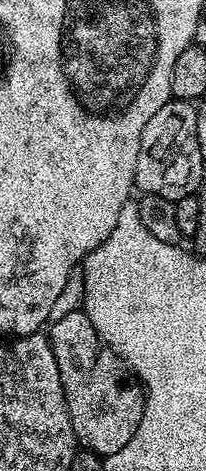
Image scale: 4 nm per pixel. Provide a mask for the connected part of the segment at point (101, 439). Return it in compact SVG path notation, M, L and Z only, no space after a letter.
M82 311L51 321L49 336L76 442L100 455L121 451L121 447L133 439L133 431L137 431L143 414L145 394L136 378L125 371L118 357L107 351L99 353L101 342L97 331Z

